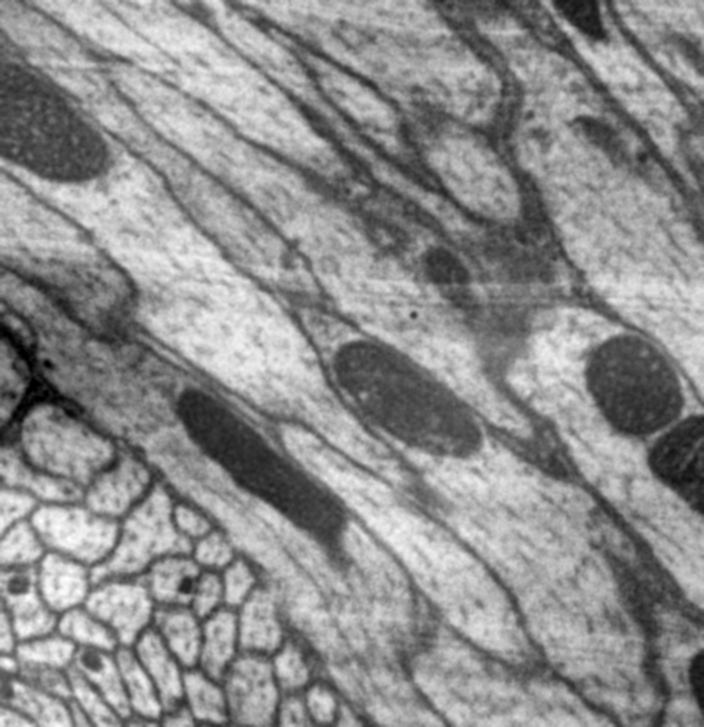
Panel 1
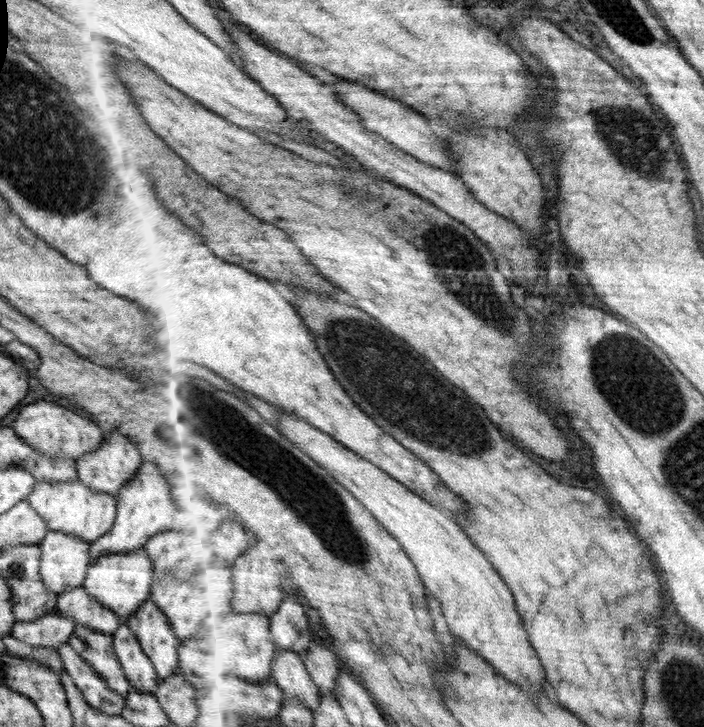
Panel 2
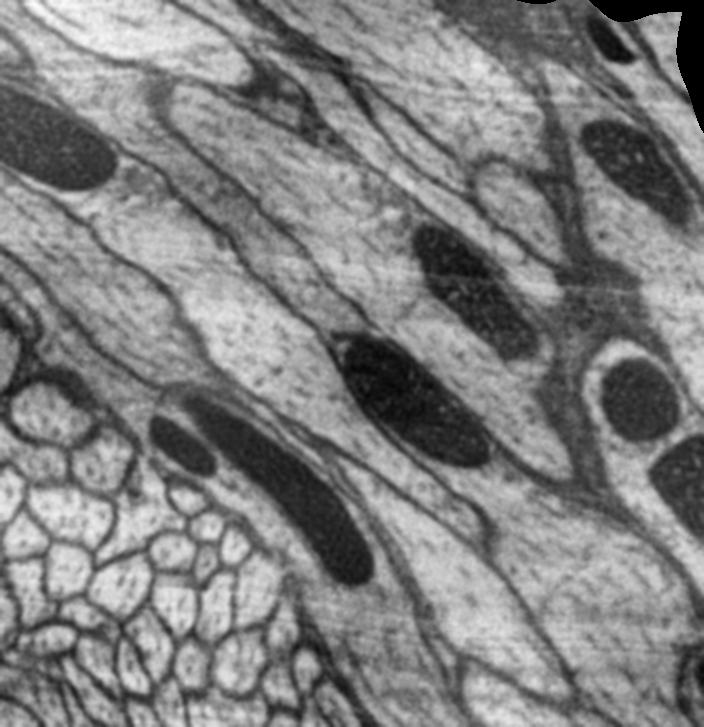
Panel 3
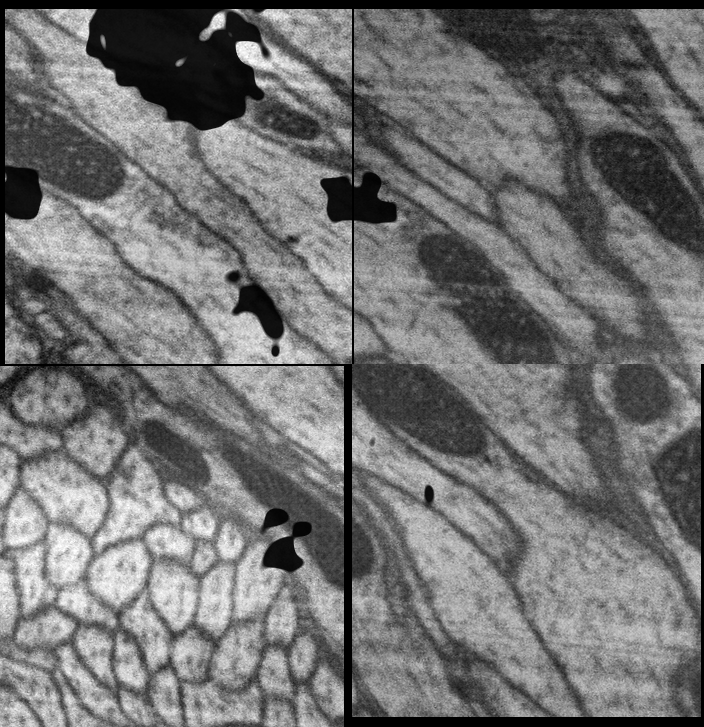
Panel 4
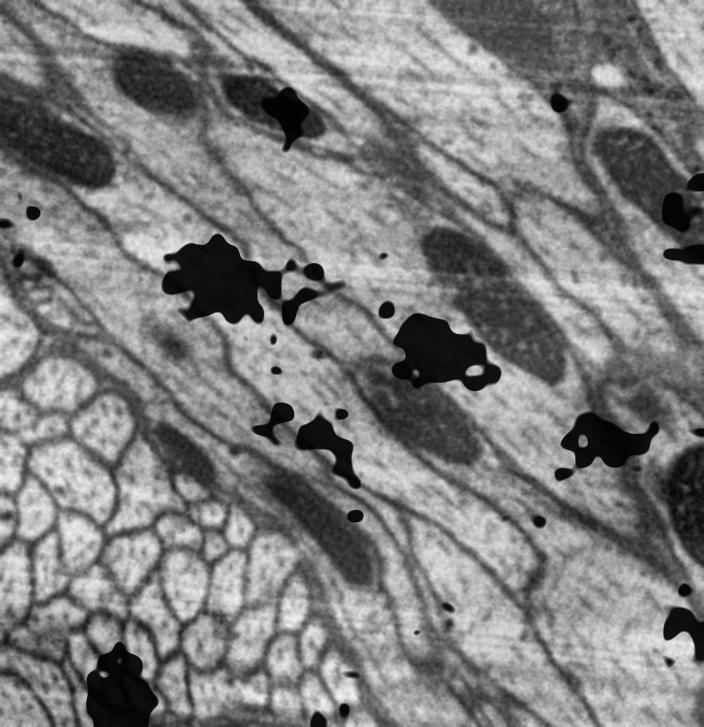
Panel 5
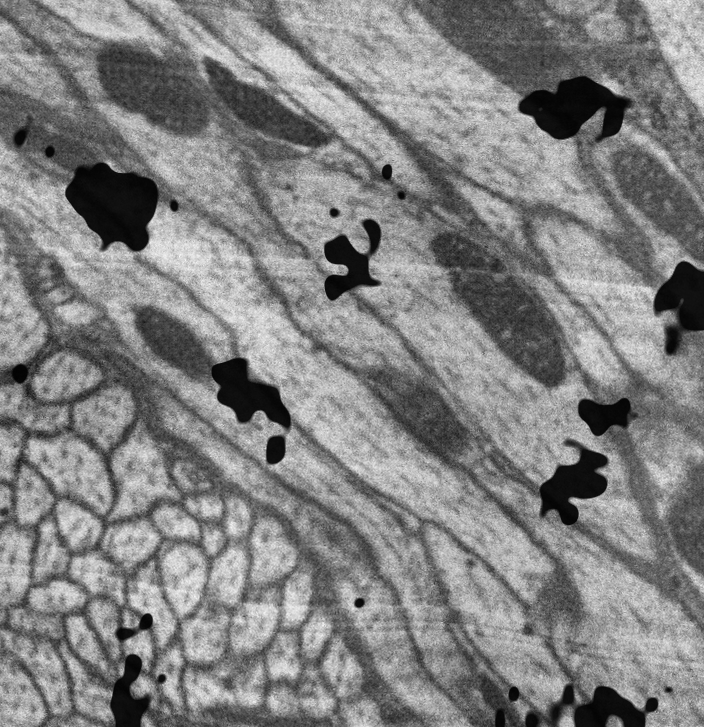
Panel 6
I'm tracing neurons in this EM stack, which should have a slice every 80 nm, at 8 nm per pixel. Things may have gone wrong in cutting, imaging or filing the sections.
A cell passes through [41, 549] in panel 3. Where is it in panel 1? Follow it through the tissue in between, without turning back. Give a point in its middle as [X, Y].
[18, 547]

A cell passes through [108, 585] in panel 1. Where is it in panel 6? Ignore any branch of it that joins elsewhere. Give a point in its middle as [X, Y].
[129, 542]

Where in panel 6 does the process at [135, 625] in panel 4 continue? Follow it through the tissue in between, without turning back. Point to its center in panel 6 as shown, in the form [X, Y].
[145, 592]

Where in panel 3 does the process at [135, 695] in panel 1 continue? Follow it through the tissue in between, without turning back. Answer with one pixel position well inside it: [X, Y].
[129, 667]

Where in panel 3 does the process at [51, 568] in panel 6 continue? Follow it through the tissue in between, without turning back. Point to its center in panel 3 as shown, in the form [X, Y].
[26, 576]

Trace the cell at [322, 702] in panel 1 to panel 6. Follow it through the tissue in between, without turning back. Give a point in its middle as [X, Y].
[318, 630]

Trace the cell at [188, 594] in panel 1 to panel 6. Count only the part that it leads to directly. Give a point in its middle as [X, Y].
[172, 520]

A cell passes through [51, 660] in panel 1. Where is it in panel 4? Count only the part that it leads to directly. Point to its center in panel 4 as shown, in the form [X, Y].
[49, 628]

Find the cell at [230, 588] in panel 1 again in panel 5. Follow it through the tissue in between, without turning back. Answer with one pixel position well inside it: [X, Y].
[239, 529]

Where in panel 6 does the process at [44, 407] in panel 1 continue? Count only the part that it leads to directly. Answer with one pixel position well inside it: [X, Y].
[64, 376]

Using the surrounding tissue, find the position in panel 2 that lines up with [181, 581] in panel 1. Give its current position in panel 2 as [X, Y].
[177, 565]

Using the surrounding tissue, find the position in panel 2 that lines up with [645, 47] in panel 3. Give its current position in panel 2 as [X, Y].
[672, 34]

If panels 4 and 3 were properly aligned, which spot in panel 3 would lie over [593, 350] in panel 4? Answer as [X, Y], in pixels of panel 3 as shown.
[591, 343]

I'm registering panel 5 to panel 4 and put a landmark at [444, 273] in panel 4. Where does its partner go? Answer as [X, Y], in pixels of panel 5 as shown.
[443, 264]

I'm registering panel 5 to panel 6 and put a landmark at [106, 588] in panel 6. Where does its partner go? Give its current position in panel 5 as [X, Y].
[110, 593]

